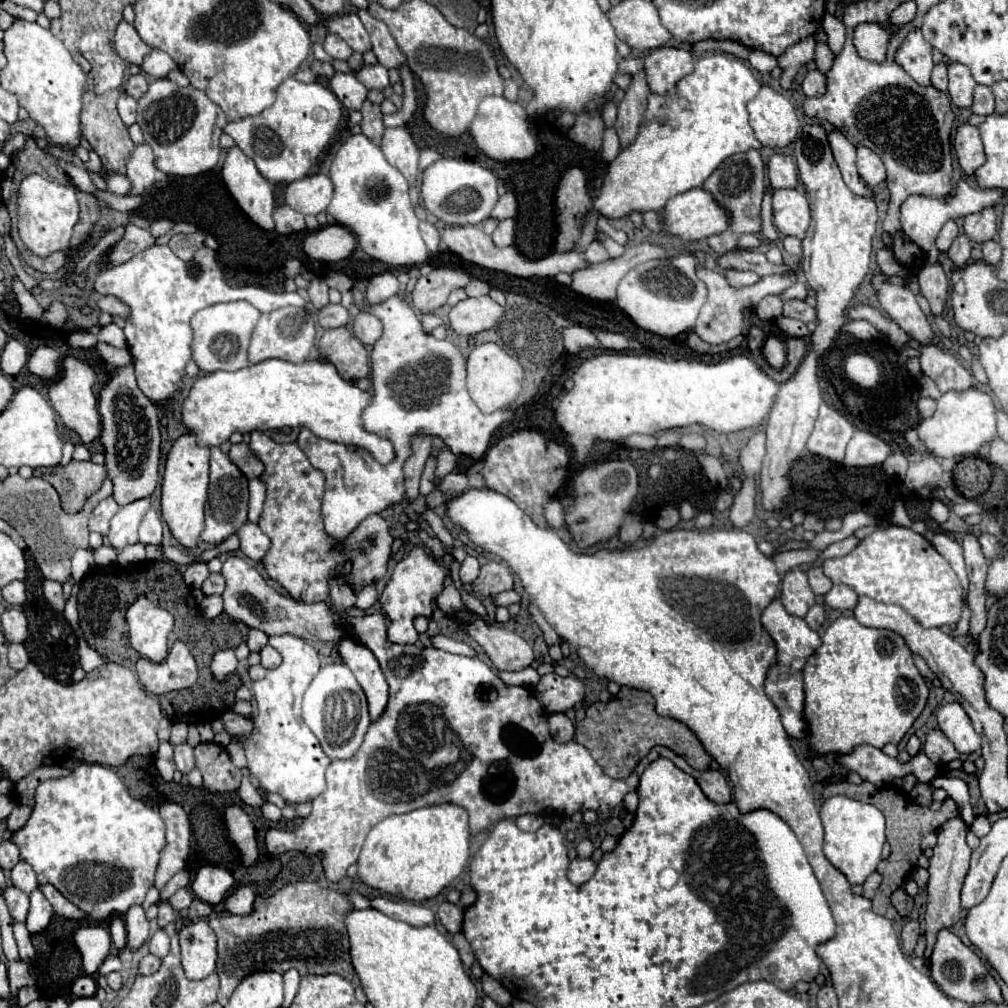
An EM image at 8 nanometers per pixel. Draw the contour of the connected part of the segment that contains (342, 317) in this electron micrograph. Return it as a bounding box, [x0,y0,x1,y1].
[317,305,349,329]

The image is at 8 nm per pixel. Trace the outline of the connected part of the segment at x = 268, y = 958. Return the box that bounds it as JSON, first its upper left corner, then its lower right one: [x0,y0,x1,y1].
[209,881,355,1005]

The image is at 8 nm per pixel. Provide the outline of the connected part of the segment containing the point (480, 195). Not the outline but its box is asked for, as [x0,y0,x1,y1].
[421,159,499,225]

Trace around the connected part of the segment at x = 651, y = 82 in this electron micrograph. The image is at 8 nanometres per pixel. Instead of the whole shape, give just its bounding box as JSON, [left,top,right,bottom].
[645,47,693,93]

